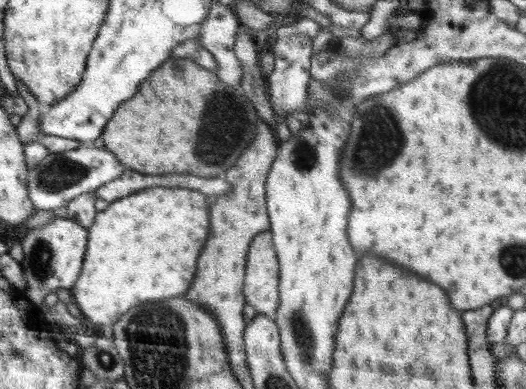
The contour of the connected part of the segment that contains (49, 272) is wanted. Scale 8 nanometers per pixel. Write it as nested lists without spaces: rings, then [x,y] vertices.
[[[60,218],[49,221],[44,227],[32,229],[21,240],[24,260],[20,263],[26,278],[28,299],[40,309],[45,307],[44,298],[59,289],[71,290],[82,272],[86,253],[88,229],[74,219]]]

